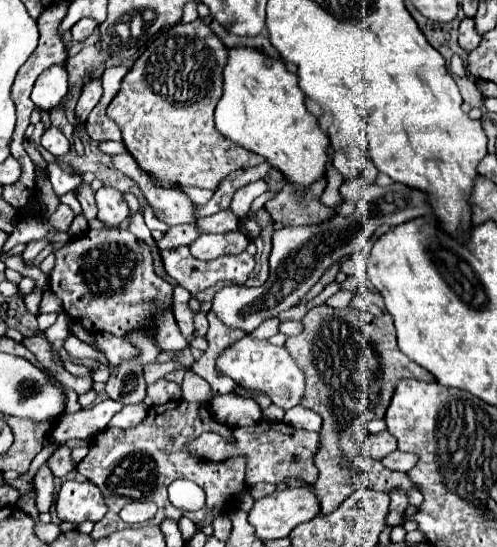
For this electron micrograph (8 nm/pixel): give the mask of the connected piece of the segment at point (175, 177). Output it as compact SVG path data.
M195 19L191 23L177 23L169 31L159 33L135 59L131 71L121 83L119 93L109 103L107 113L121 127L123 143L143 171L177 185L215 189L229 173L255 167L265 161L257 153L251 153L223 137L213 125L213 111L223 95L225 63L227 47L201 19Z

